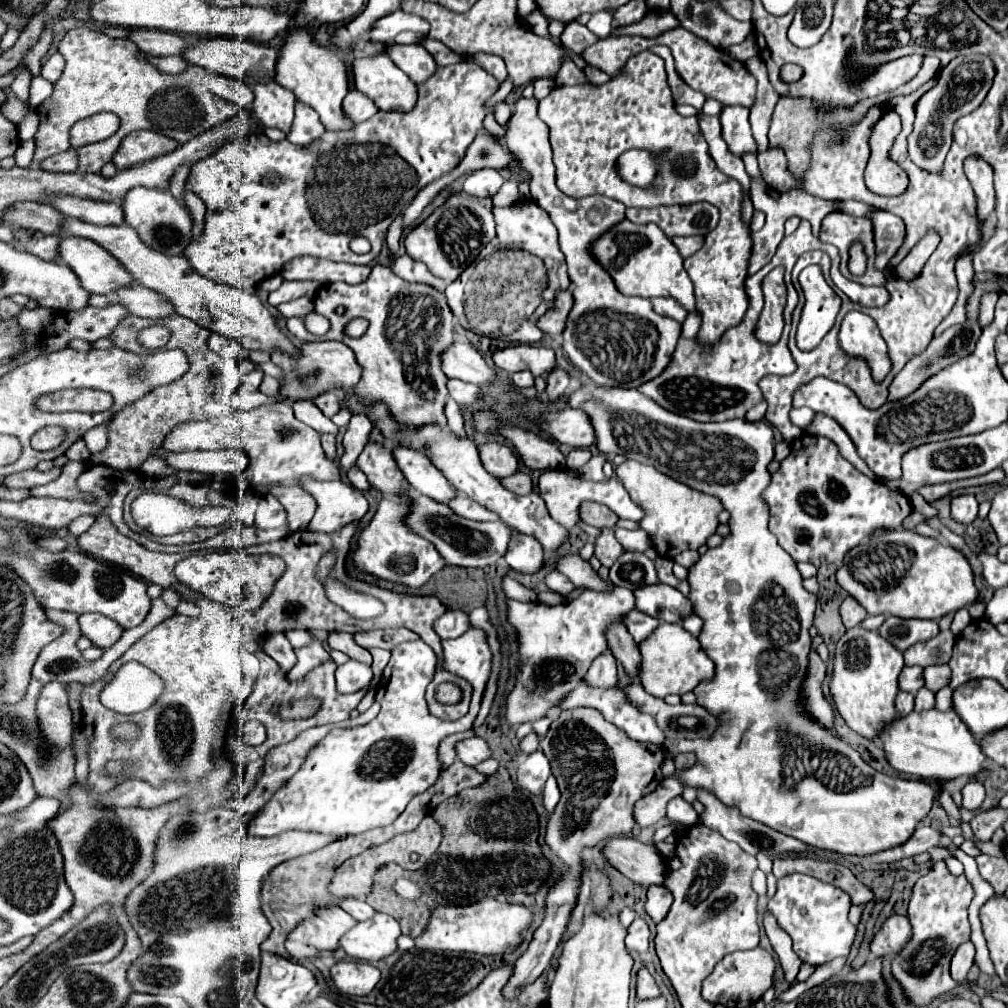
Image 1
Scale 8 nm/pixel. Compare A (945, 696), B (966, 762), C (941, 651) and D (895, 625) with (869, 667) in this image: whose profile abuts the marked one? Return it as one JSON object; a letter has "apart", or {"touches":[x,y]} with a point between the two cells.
{"A":"apart","B":{"touches":[887,725]},"C":{"touches":[903,658]},"D":{"touches":[889,641]}}

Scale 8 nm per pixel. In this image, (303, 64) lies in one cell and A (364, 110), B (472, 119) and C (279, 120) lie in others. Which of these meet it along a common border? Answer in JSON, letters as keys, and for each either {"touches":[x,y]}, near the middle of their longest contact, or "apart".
{"A":{"touches":[345,111]},"B":{"touches":[341,130]},"C":{"touches":[286,88]}}

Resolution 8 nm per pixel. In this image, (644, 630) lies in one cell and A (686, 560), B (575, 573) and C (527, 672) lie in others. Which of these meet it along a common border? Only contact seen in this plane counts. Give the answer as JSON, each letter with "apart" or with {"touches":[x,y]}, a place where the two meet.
{"A":"apart","B":"apart","C":{"touches":[628,612]}}

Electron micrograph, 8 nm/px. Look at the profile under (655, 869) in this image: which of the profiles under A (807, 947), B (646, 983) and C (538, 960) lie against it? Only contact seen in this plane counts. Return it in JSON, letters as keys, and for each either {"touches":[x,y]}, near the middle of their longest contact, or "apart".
{"A":"apart","B":"apart","C":{"touches":[615,837]}}

